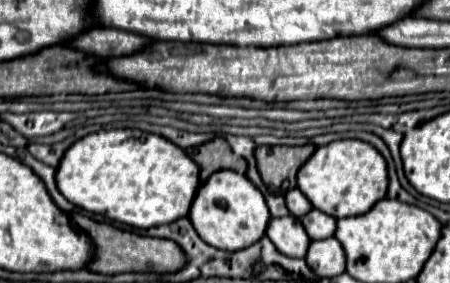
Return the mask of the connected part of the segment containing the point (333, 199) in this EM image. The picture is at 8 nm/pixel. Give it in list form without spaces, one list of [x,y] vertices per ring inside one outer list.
[[[338,140],[328,146],[318,146],[310,162],[298,172],[298,188],[310,204],[338,220],[360,216],[388,194],[388,168],[382,154],[362,140]]]

